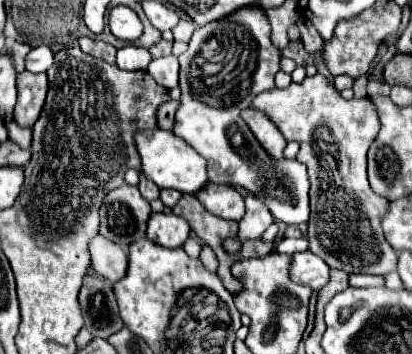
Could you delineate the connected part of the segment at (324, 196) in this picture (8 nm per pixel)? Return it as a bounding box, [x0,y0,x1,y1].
[252,76,396,274]

